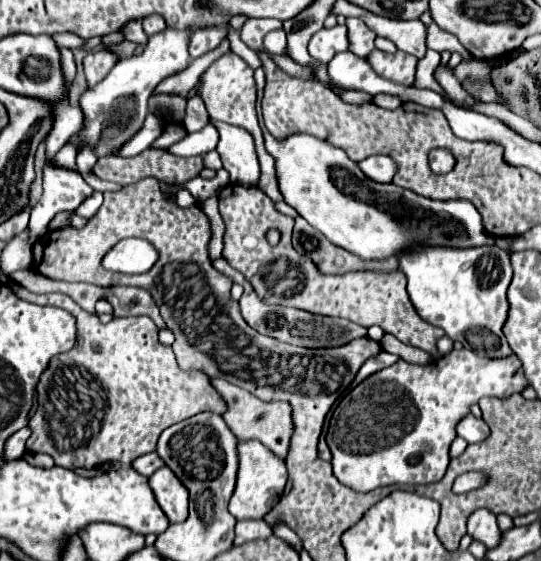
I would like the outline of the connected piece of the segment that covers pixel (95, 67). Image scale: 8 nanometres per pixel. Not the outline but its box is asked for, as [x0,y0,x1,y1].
[84,50,116,86]

